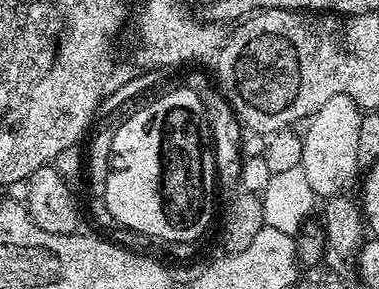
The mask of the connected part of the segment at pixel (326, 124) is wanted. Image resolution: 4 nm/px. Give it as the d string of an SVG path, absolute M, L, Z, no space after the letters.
M346 94L331 97L322 109L310 118L308 129L303 133L303 157L301 168L310 182L314 196L321 199L342 194L345 188L359 173L359 125L362 110L353 99Z

